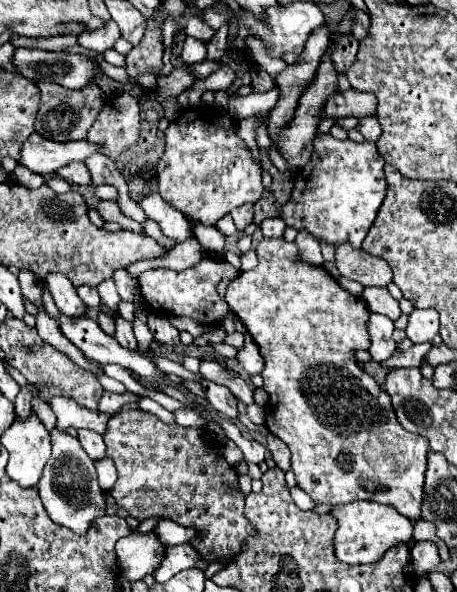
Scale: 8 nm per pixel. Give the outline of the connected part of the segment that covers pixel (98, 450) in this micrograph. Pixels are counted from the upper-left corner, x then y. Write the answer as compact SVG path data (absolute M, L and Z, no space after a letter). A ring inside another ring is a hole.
M78 429L78 441L82 443L84 451L92 457L92 459L100 459L106 455L106 445L102 435L90 431L90 429Z

